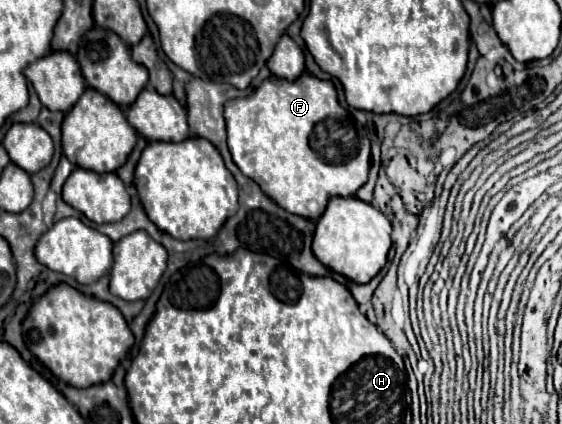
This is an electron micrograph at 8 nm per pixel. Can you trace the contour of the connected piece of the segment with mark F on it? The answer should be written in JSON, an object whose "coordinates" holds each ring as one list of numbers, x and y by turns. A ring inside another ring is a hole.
{"coordinates":[[302,73,296,81,270,77,252,95,228,101,224,105,224,119,228,147,236,167,288,213,318,221,332,197,354,197,368,181,370,143,356,131,346,109,340,107,332,81,316,79,310,73]]}

